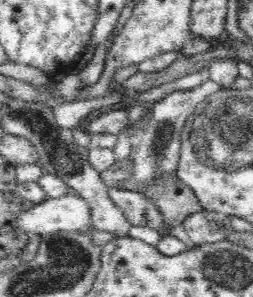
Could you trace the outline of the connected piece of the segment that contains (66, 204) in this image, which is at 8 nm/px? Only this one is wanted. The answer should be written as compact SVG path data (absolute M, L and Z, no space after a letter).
M73 193L44 200L19 215L16 229L48 235L62 232L90 232L93 230L92 209L83 199Z

